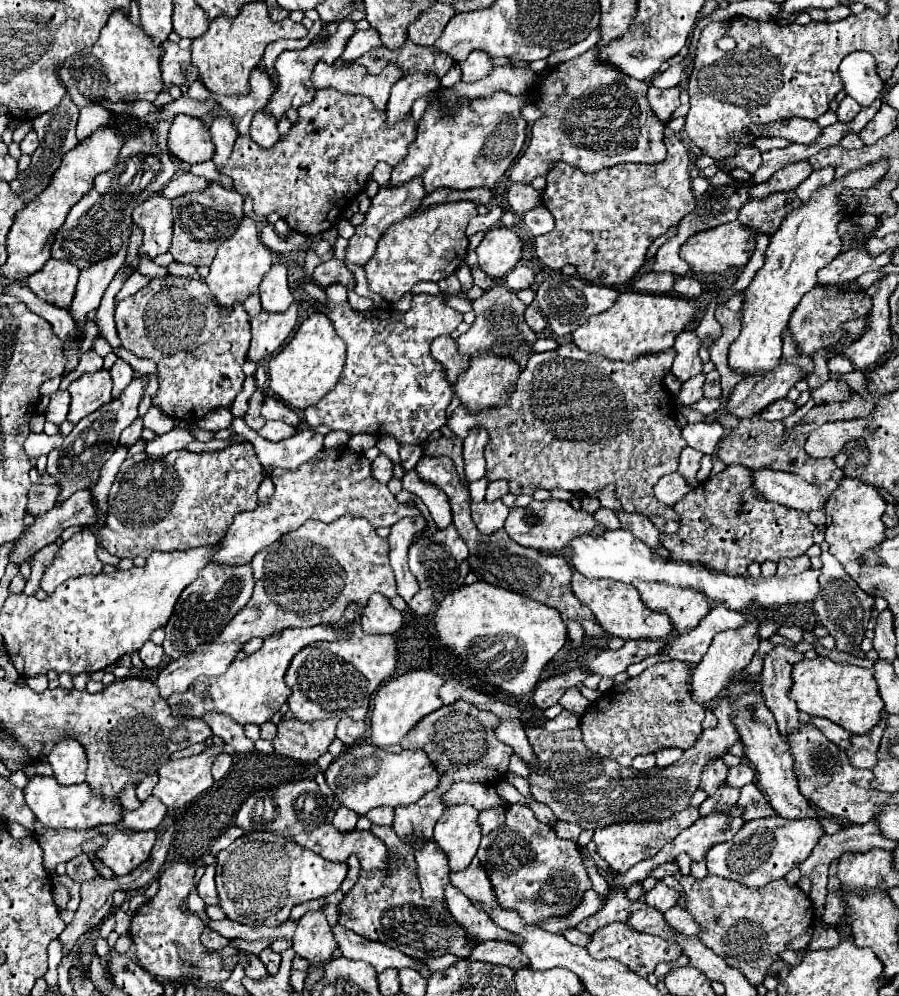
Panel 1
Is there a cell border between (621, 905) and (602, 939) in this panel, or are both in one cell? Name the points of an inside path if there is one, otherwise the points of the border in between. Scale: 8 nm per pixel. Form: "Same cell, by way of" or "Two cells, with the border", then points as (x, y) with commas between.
Two cells, with the border (591, 935), (613, 922), (626, 922), (630, 924), (630, 927), (635, 928), (639, 932), (661, 937), (669, 942), (675, 941)

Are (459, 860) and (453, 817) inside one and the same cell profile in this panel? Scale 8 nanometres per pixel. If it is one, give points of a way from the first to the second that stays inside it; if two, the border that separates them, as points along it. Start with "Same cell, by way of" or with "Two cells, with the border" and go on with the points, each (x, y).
Same cell, by way of (462, 826)

